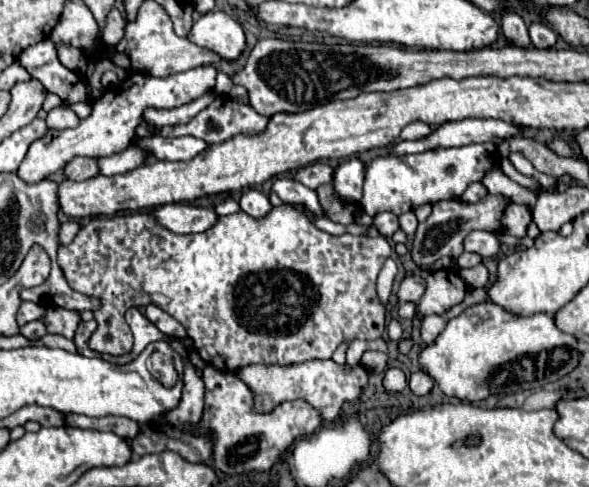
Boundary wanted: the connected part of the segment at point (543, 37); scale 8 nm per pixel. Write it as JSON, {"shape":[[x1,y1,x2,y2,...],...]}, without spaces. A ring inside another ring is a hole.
{"shape":[[534,22,528,30,530,30,530,40,536,48,552,48,556,44,556,32,544,22]]}

